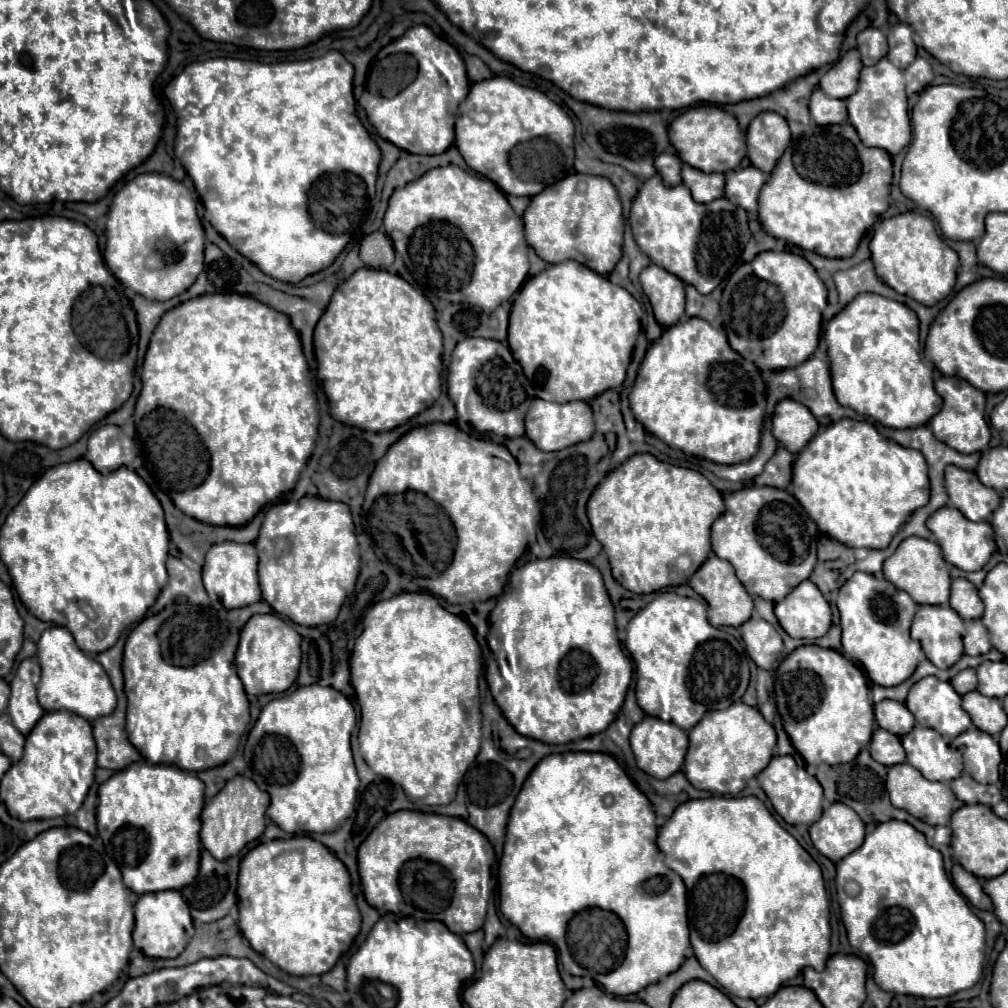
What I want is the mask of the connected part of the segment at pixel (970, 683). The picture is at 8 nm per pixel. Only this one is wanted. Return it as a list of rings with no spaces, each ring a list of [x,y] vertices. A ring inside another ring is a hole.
[[[966,668],[966,670],[958,672],[958,674],[950,680],[950,684],[954,686],[954,690],[956,690],[960,696],[964,696],[964,694],[976,690],[976,686],[978,686],[976,670],[974,670],[974,668]]]

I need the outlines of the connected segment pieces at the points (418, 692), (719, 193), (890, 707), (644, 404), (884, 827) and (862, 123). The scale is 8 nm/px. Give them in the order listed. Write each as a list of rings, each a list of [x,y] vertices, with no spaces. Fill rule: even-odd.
[[[402,592],[402,594],[398,594],[398,596],[394,596],[394,598],[390,598],[390,600],[382,600],[382,602],[378,602],[378,604],[372,604],[372,606],[369,606],[369,607],[368,607],[368,608],[367,608],[367,609],[366,609],[366,611],[365,611],[365,613],[364,613],[364,616],[363,616],[363,619],[362,619],[362,624],[363,624],[363,632],[362,632],[362,636],[360,636],[360,638],[358,638],[358,640],[356,640],[356,644],[354,644],[354,649],[353,649],[353,652],[352,652],[352,655],[351,655],[351,658],[350,658],[350,680],[351,680],[351,683],[352,683],[352,686],[354,686],[354,692],[356,692],[356,694],[355,694],[355,696],[354,696],[354,698],[353,698],[353,699],[352,699],[352,701],[351,701],[351,700],[350,700],[350,699],[349,699],[349,698],[348,698],[348,702],[350,702],[350,704],[352,704],[352,706],[354,706],[354,712],[356,712],[356,713],[357,713],[357,714],[358,714],[358,734],[357,734],[357,736],[356,736],[356,737],[355,737],[355,739],[354,739],[354,741],[351,741],[351,747],[352,747],[352,753],[353,753],[353,758],[354,758],[354,746],[356,746],[356,748],[358,748],[358,752],[360,752],[360,754],[362,754],[362,756],[364,756],[364,760],[366,760],[366,764],[368,764],[368,766],[370,766],[370,768],[372,768],[372,770],[374,770],[374,772],[376,772],[376,774],[380,774],[380,776],[382,776],[382,778],[388,778],[388,780],[390,780],[390,782],[396,782],[396,784],[398,784],[398,786],[402,786],[402,788],[404,788],[404,792],[406,792],[406,796],[408,796],[408,798],[410,798],[410,800],[412,800],[412,802],[414,802],[414,804],[426,804],[426,806],[434,806],[434,804],[450,804],[450,802],[452,802],[452,800],[454,800],[454,796],[456,796],[456,790],[458,790],[458,784],[460,784],[460,780],[462,780],[462,778],[464,778],[464,774],[466,774],[466,772],[467,772],[467,770],[468,770],[468,769],[469,769],[469,767],[470,767],[470,766],[471,766],[471,765],[472,765],[472,764],[473,764],[473,763],[474,763],[474,762],[475,762],[475,760],[476,760],[476,757],[477,757],[477,755],[478,755],[478,750],[480,750],[480,728],[482,728],[482,714],[480,714],[480,706],[478,706],[478,704],[476,704],[476,702],[478,702],[478,681],[479,681],[479,677],[480,677],[480,675],[481,675],[481,673],[482,673],[482,665],[481,665],[481,660],[480,660],[480,658],[481,658],[481,655],[482,655],[482,654],[481,654],[481,650],[480,650],[480,646],[478,646],[478,642],[476,642],[476,638],[474,638],[474,629],[473,629],[473,627],[472,627],[472,626],[471,626],[471,625],[470,625],[470,623],[469,623],[469,622],[468,622],[468,621],[467,621],[467,620],[466,620],[466,619],[464,619],[464,618],[462,618],[462,617],[461,617],[461,616],[458,616],[458,615],[456,615],[456,614],[450,614],[450,612],[446,612],[446,610],[444,610],[444,608],[442,608],[442,606],[440,606],[440,604],[438,604],[438,600],[436,600],[436,598],[434,598],[434,596],[432,596],[432,594],[420,594],[420,592]]]
[[[688,164],[682,166],[682,182],[690,188],[696,202],[712,202],[724,196],[724,174],[706,174]]]
[[[882,700],[874,706],[874,714],[876,714],[876,722],[880,728],[896,734],[896,736],[904,736],[908,734],[908,730],[912,730],[914,726],[914,716],[912,712],[896,700]]]
[[[688,318],[666,328],[664,334],[648,348],[638,370],[636,384],[630,392],[630,408],[636,420],[670,448],[678,448],[684,454],[712,460],[716,464],[740,464],[750,460],[758,450],[766,410],[764,392],[766,384],[758,368],[748,364],[730,348],[722,330],[716,330],[702,318]]]
[[[898,820],[878,824],[858,850],[836,864],[836,870],[838,902],[848,930],[848,940],[852,948],[872,962],[876,968],[874,982],[882,990],[920,998],[946,998],[972,988],[978,982],[984,966],[984,924],[968,908],[964,896],[952,886],[944,872],[942,854],[926,842],[922,832],[908,822]],[[850,880],[860,886],[856,896],[848,896],[844,890],[844,884]]]
[[[882,58],[876,66],[862,68],[858,90],[846,100],[846,106],[850,116],[848,120],[858,130],[866,146],[876,146],[896,156],[902,148],[910,144],[912,124],[908,116],[906,92],[904,92],[904,74],[902,70],[896,70],[896,66],[888,62],[888,58]]]

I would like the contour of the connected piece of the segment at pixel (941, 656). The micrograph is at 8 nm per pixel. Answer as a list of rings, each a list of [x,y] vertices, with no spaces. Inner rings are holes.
[[[918,606],[912,638],[920,640],[928,660],[940,670],[950,668],[964,654],[964,620],[950,606]]]

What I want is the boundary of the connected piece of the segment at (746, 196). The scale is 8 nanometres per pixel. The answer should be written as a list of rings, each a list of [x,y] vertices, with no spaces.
[[[754,166],[730,170],[726,172],[726,198],[732,204],[752,212],[758,208],[758,194],[764,182],[766,174]]]

